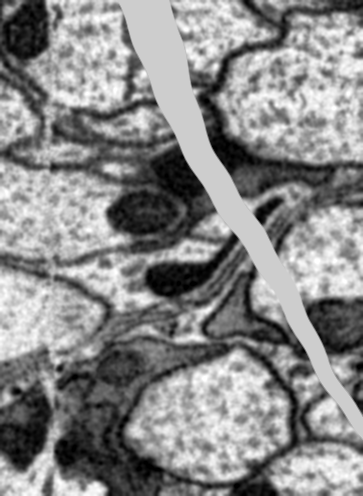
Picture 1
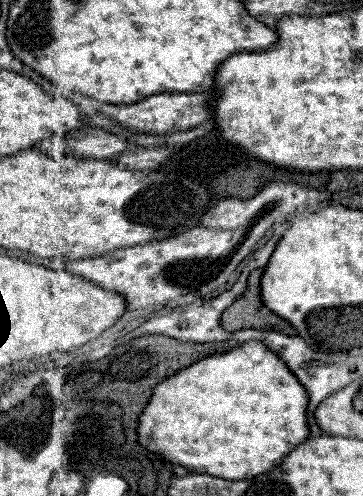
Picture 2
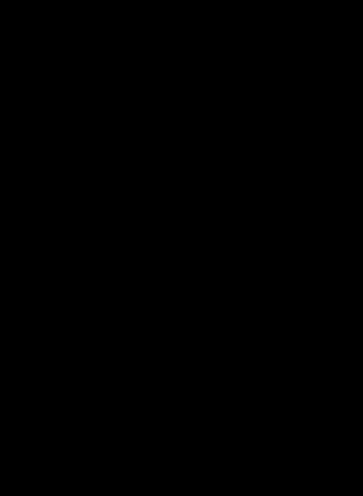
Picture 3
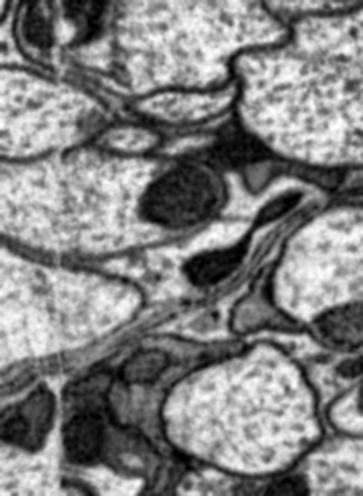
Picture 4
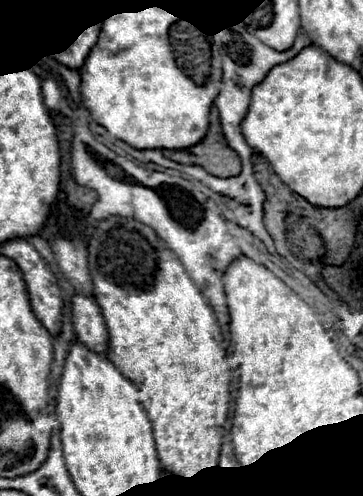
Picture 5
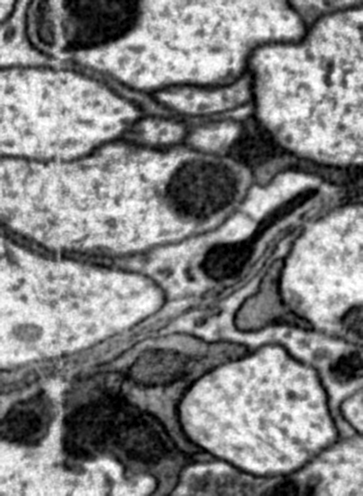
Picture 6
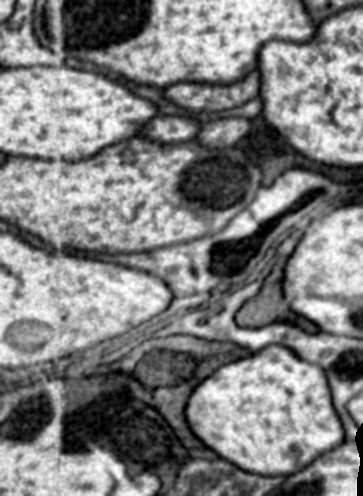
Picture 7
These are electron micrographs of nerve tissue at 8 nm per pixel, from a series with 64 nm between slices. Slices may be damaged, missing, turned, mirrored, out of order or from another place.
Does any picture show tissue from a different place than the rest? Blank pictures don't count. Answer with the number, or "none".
none

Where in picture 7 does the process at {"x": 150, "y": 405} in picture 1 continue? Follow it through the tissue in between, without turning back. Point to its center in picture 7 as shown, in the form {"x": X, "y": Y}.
{"x": 271, "y": 414}

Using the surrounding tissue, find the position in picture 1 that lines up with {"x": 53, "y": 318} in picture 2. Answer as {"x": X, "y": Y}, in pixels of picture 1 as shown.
{"x": 48, "y": 321}

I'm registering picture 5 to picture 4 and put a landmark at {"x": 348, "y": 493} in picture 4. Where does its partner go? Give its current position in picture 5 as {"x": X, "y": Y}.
{"x": 357, "y": 10}

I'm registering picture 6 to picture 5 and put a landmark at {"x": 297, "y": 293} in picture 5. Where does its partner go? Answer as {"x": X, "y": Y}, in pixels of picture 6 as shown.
{"x": 101, "y": 342}

